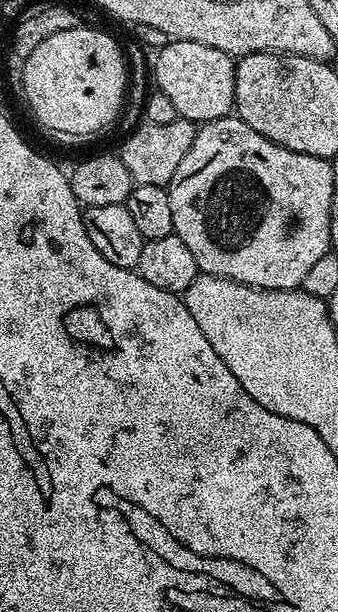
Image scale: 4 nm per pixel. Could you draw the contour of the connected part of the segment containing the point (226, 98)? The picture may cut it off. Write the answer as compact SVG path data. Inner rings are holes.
M181 38L169 40L159 47L158 60L154 67L156 73L155 89L165 94L174 103L177 115L187 122L203 124L219 118L229 117L236 105L234 80L236 62L233 55L194 40Z

